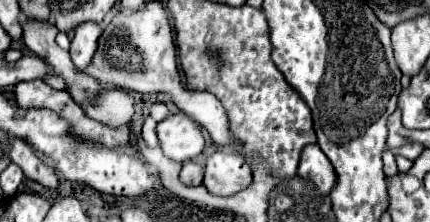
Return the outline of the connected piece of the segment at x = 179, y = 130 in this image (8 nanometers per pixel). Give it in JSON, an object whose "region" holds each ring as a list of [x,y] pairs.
{"region":[[[176,113],[158,123],[158,141],[166,157],[172,161],[190,161],[204,149],[200,125],[184,113]]]}

